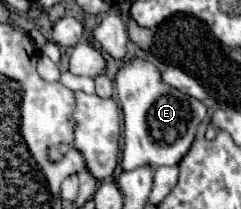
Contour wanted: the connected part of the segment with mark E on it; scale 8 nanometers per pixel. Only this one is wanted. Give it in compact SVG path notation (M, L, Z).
M132 57L116 71L116 91L124 111L124 171L140 165L176 165L190 149L206 105L160 81L160 69L142 57Z

